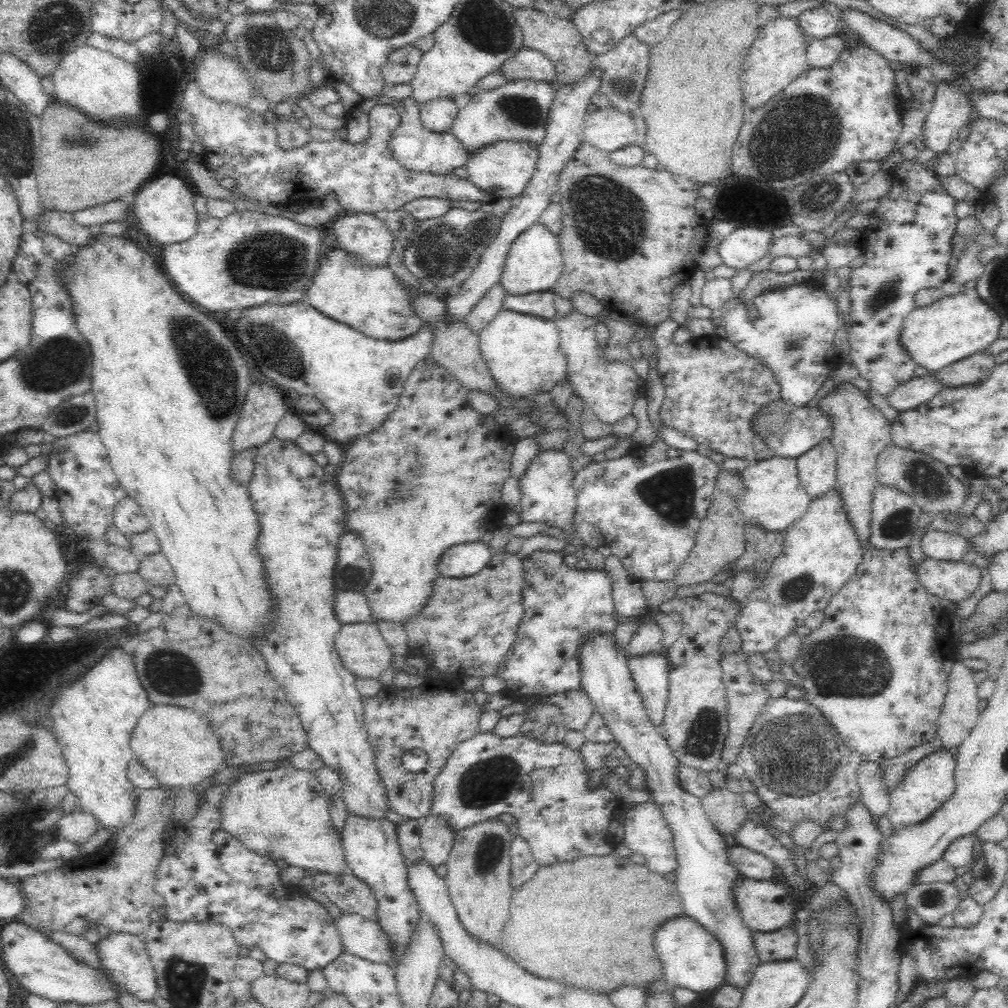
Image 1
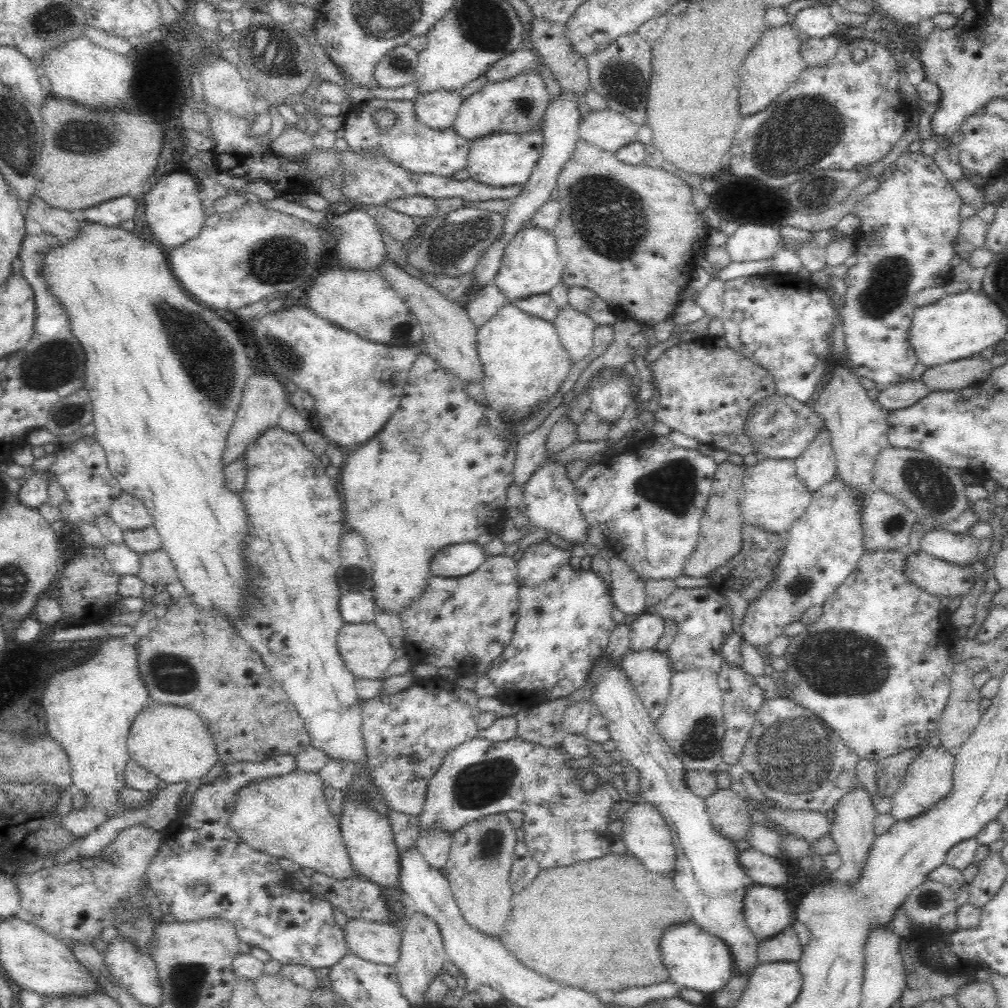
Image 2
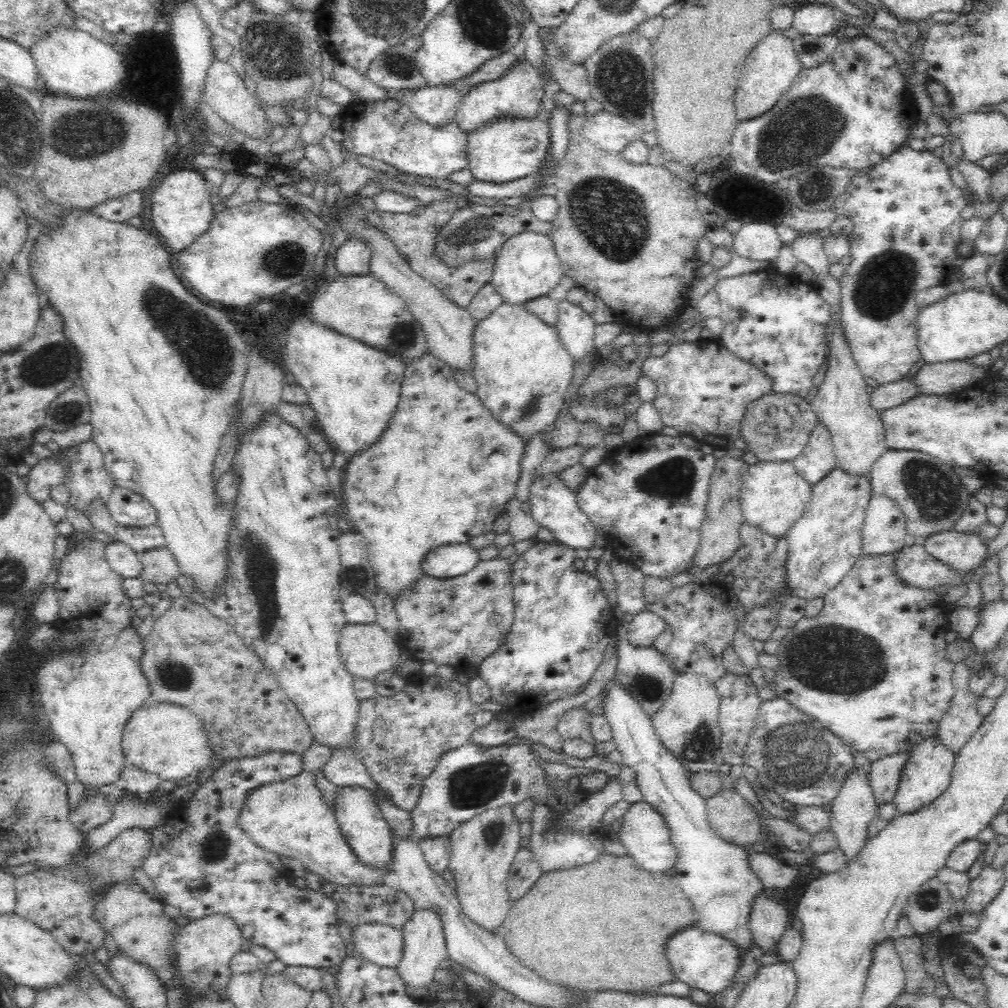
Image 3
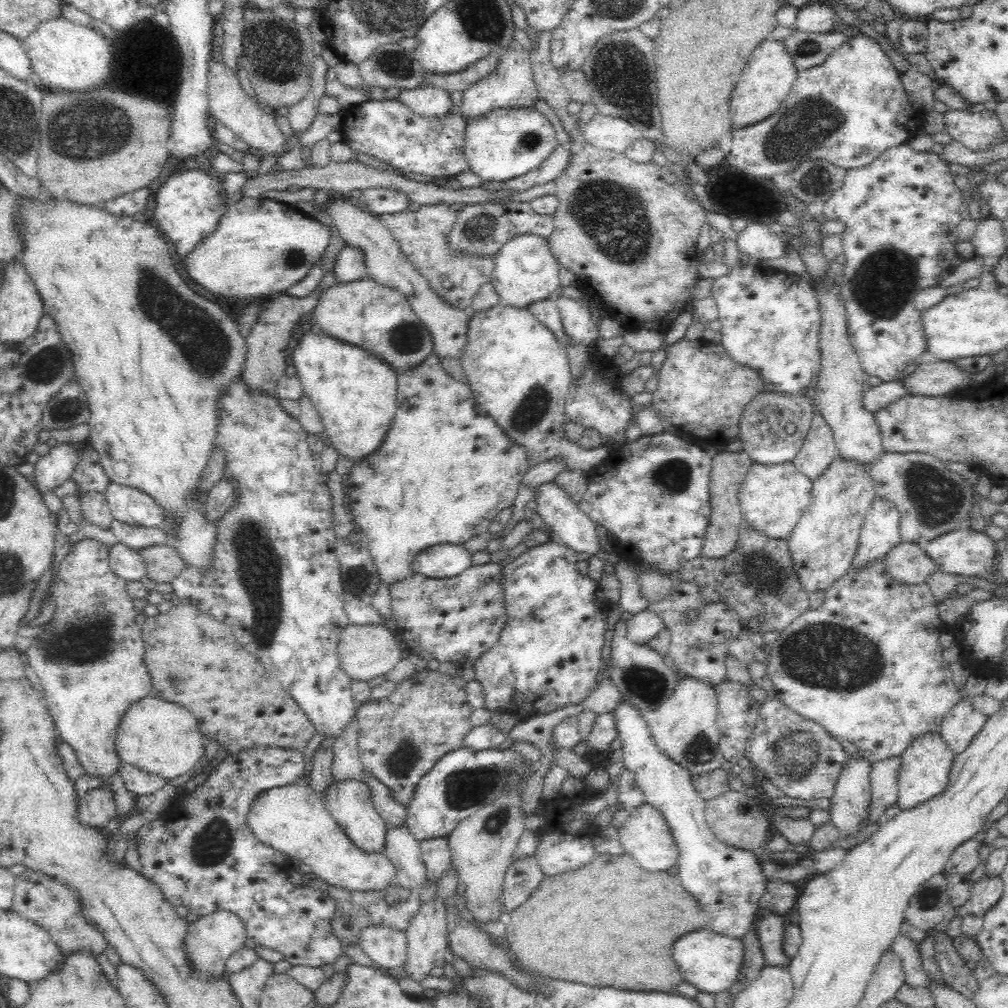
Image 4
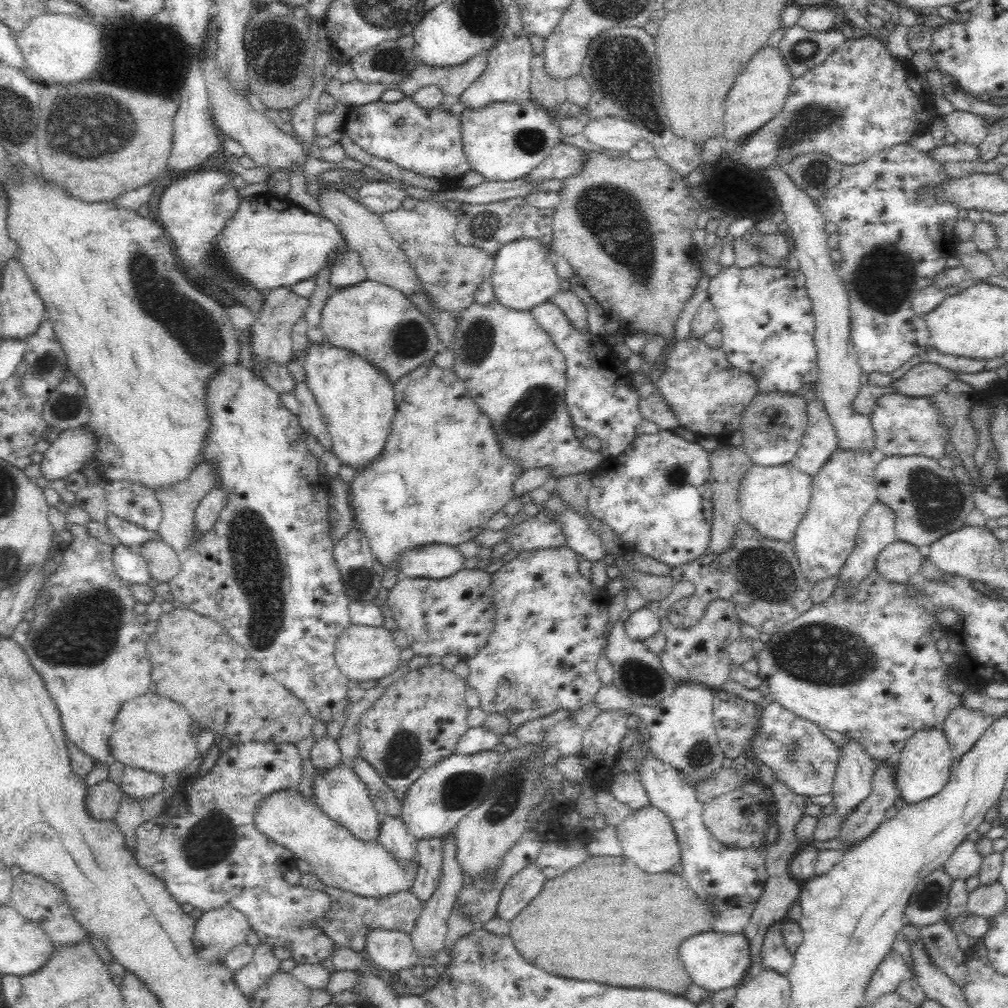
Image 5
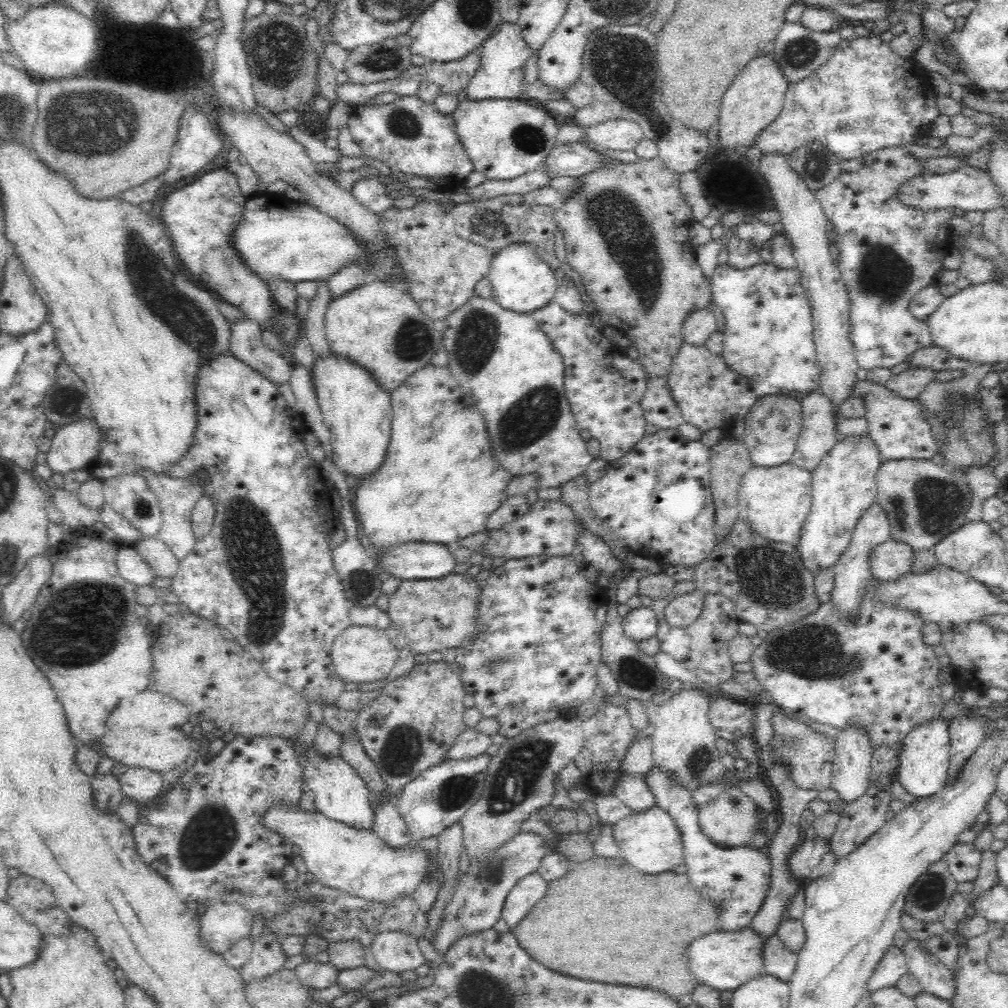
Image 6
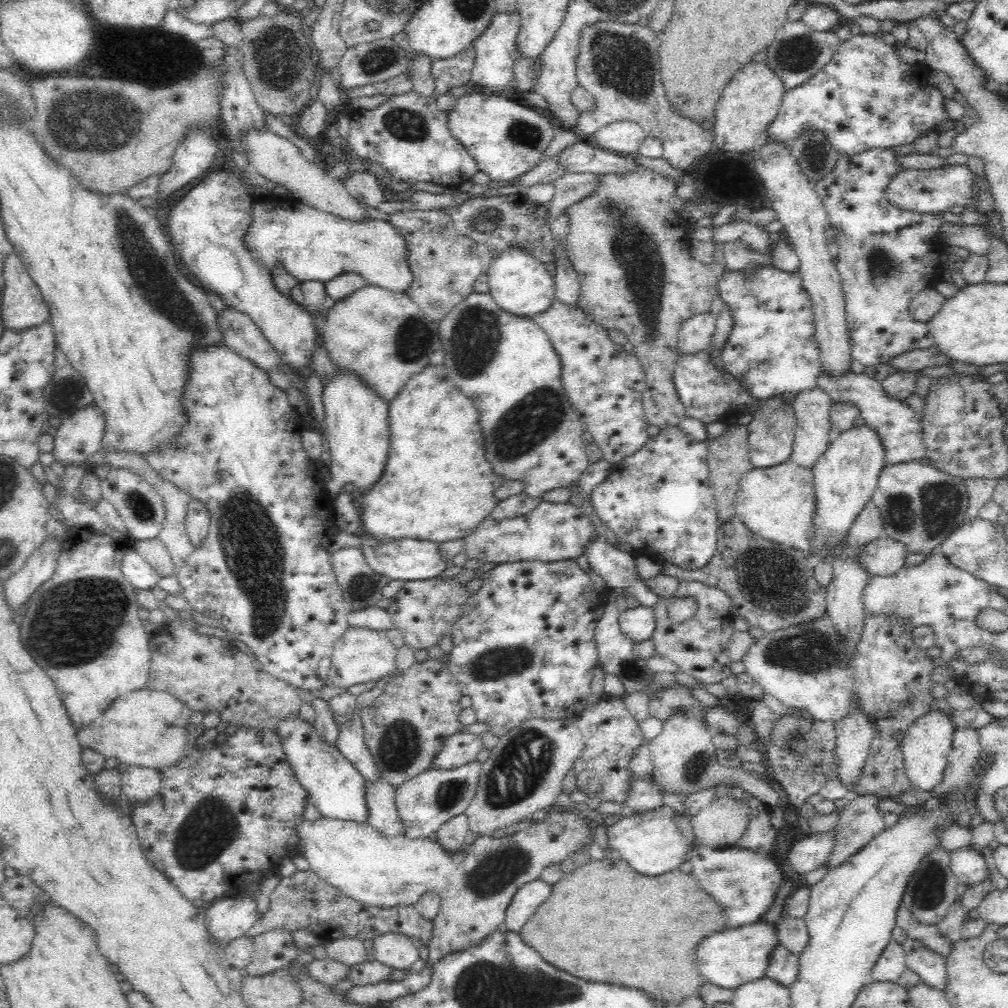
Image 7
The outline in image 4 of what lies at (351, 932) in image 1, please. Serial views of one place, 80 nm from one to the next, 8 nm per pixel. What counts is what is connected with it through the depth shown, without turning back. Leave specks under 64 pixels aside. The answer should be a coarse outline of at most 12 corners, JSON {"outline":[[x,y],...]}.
{"outline":[[362,928],[359,947],[386,970],[405,964],[404,931]]}

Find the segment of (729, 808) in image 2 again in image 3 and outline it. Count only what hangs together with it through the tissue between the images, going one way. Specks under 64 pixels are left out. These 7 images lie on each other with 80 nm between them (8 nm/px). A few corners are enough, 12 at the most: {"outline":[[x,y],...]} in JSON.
{"outline":[[731,787],[705,799],[712,829],[746,847],[762,825]]}

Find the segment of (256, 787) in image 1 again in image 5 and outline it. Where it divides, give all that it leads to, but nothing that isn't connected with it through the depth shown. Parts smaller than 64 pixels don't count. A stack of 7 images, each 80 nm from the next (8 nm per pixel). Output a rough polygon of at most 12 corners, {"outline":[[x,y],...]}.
{"outline":[[315,792],[262,798],[254,827],[326,886],[380,897],[416,867],[358,841]]}

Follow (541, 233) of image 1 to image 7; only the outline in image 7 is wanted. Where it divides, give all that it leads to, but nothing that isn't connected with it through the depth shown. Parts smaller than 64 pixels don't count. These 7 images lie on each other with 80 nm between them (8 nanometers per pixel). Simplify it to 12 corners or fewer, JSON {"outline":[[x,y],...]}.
{"outline":[[510,246],[487,270],[502,310],[533,318],[555,299],[553,273]]}

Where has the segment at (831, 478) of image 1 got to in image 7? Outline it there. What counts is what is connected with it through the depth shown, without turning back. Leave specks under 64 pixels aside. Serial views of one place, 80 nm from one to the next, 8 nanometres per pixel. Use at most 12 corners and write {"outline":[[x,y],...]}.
{"outline":[[817,386],[790,403],[797,427],[789,460],[812,469],[834,437],[834,400]]}

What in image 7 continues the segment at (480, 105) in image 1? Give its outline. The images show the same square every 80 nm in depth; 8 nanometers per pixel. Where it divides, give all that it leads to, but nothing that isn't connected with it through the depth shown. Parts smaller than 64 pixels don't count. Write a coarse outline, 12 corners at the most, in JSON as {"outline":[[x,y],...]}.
{"outline":[[498,11],[472,47],[471,90],[516,89],[521,21]]}

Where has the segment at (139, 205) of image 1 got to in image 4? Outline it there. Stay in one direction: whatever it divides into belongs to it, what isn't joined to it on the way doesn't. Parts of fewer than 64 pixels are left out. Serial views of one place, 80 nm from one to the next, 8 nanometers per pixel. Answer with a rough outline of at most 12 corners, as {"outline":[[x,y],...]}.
{"outline":[[197,169],[156,184],[154,221],[186,257],[227,209]]}

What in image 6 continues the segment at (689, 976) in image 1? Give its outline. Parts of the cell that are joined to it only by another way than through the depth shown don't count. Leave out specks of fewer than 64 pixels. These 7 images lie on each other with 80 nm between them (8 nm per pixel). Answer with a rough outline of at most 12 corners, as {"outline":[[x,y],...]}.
{"outline":[[752,929],[694,940],[687,966],[699,985],[731,993],[766,973]]}

